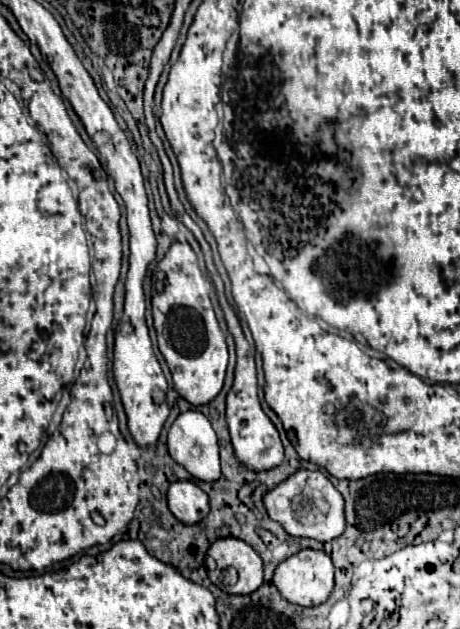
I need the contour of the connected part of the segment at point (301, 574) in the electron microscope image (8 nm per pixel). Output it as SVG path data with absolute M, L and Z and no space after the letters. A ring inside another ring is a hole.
M303 548L297 554L289 556L275 568L273 584L281 592L281 596L293 604L299 606L319 606L323 604L331 590L333 590L333 562L323 550L313 550L313 548Z

